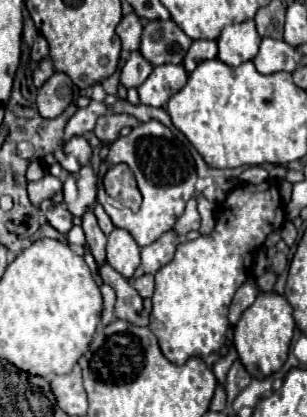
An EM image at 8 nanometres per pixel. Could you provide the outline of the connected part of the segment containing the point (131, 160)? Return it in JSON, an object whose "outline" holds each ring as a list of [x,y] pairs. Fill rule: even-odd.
{"outline":[[[152,119],[148,123],[140,123],[134,127],[126,137],[118,137],[110,145],[108,163],[126,163],[136,181],[138,189],[142,193],[142,203],[138,211],[126,211],[126,209],[106,209],[112,223],[116,227],[122,227],[130,231],[130,235],[136,239],[140,247],[150,245],[156,241],[162,233],[170,231],[172,225],[178,221],[178,217],[184,213],[184,207],[188,199],[196,193],[196,167],[194,161],[176,161],[174,157],[174,135],[168,127],[164,127],[160,121]]]}

